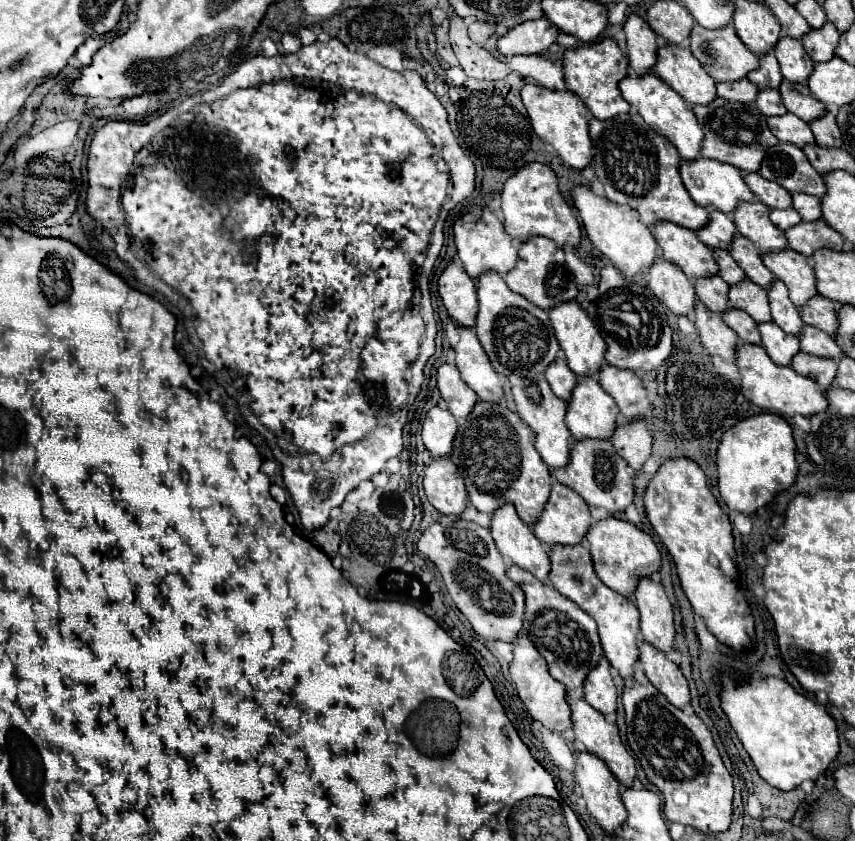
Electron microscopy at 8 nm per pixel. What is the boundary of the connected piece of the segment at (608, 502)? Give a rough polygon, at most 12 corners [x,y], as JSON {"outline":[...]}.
{"outline":[[611,440],[573,442],[551,476],[611,514],[633,502],[629,464]]}

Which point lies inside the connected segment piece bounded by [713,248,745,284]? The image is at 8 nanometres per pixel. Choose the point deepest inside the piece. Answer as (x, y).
(728, 270)

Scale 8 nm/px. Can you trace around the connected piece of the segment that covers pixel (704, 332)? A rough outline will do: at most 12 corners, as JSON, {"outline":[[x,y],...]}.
{"outline":[[703,302],[695,326],[711,356],[735,362],[737,334]]}

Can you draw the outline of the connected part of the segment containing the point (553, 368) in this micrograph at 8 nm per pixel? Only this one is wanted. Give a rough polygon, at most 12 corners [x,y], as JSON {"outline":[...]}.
{"outline":[[563,356],[545,370],[551,390],[569,400],[577,376]]}

